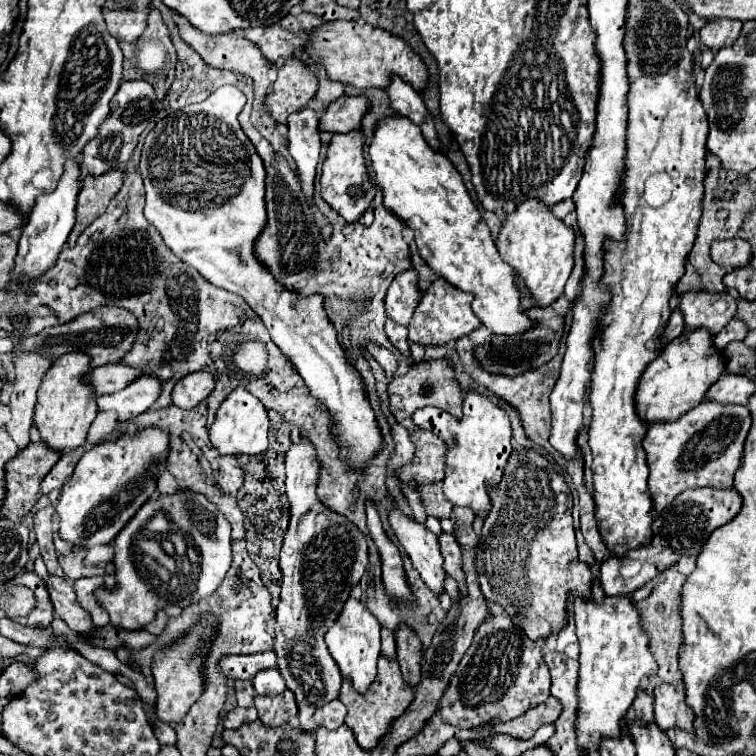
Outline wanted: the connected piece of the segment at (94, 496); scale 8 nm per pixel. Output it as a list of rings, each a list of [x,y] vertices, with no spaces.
[[[143,428],[123,434],[117,440],[99,444],[85,452],[71,478],[63,484],[59,502],[55,504],[59,536],[75,548],[109,544],[139,506],[153,496],[157,478],[165,470],[167,454],[167,432],[159,428]]]

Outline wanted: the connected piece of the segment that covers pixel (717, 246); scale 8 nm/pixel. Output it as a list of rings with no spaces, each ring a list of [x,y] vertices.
[[[733,238],[733,240],[717,240],[711,246],[711,258],[723,266],[725,270],[735,270],[749,266],[753,258],[753,250],[747,240]]]

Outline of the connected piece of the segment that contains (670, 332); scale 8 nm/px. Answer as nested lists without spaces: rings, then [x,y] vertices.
[[[675,308],[669,316],[669,322],[667,322],[667,328],[665,328],[665,334],[663,334],[663,340],[661,344],[667,346],[671,340],[675,340],[677,336],[681,336],[685,332],[685,324],[683,324],[683,314]]]

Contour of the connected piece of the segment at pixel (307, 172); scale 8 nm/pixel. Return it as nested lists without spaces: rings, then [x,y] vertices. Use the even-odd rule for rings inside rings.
[[[303,108],[289,116],[289,154],[297,164],[303,192],[307,198],[311,198],[313,194],[315,166],[321,150],[317,122],[319,118],[311,108]]]

